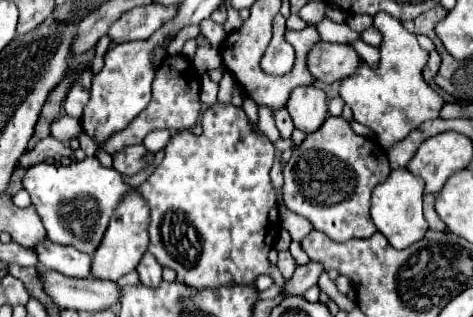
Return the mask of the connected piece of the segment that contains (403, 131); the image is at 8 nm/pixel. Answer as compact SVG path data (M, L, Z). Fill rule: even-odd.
M384 12L374 16L374 26L384 34L384 42L380 44L380 68L374 70L364 62L364 66L356 70L354 78L342 80L340 96L352 108L354 120L368 126L374 132L376 142L382 148L388 148L394 142L404 140L422 122L438 118L444 100L422 78L428 52L418 46L416 36L410 34L402 22L396 22L396 18Z

